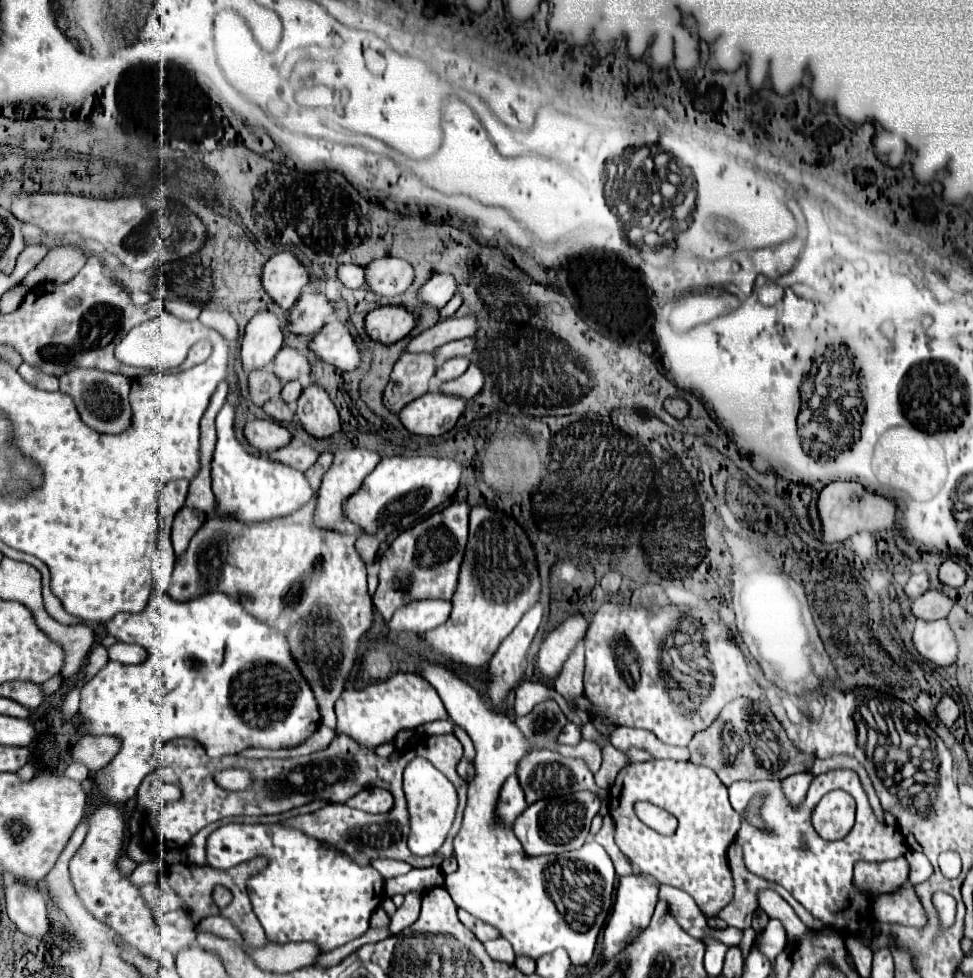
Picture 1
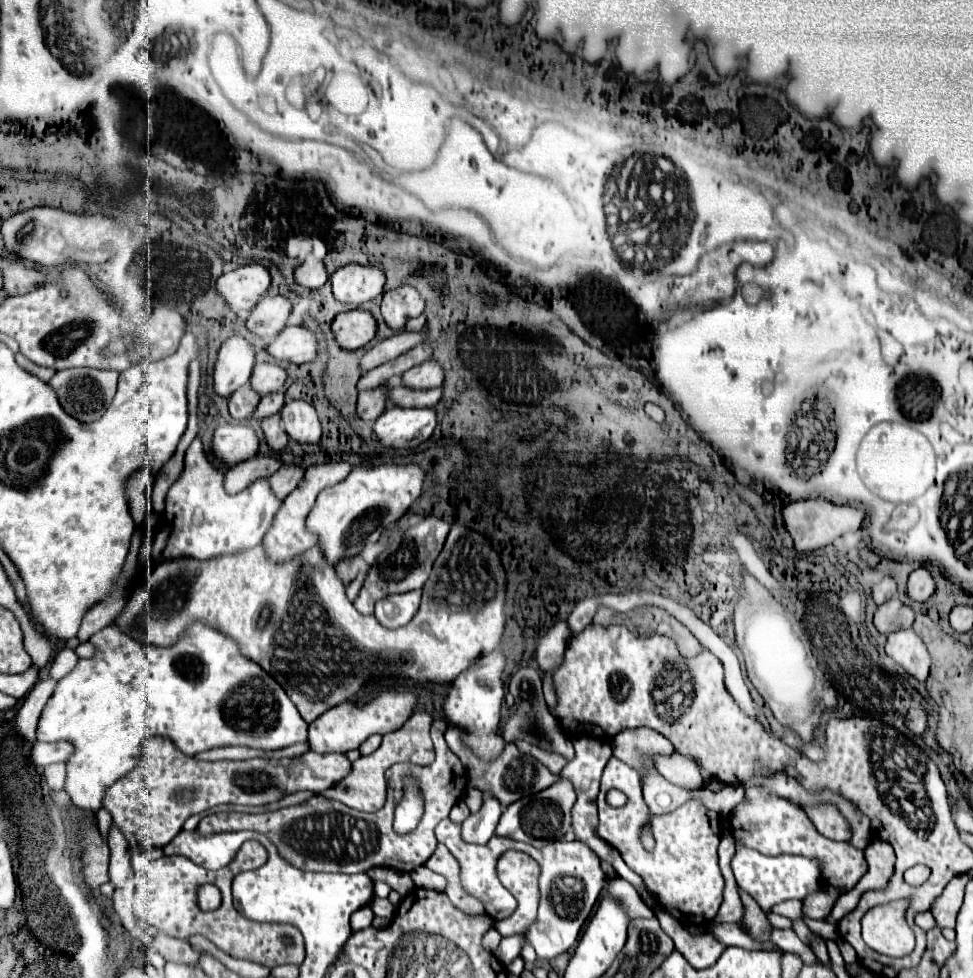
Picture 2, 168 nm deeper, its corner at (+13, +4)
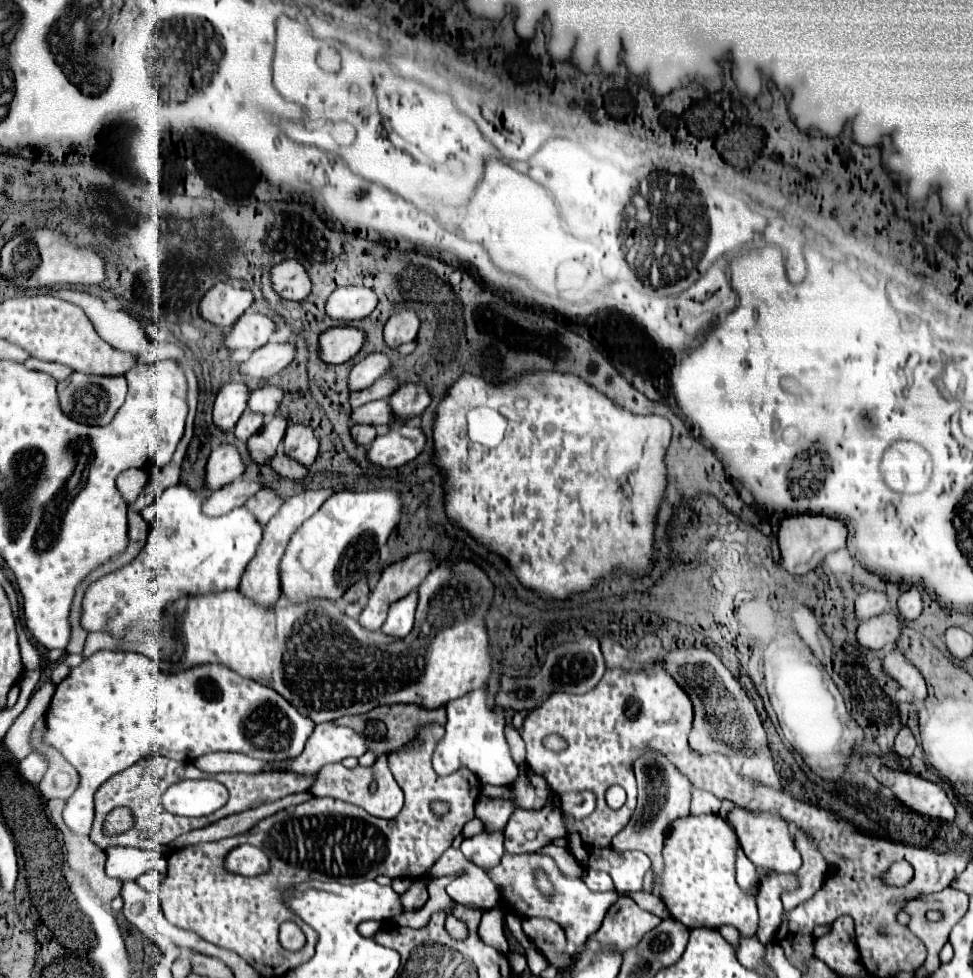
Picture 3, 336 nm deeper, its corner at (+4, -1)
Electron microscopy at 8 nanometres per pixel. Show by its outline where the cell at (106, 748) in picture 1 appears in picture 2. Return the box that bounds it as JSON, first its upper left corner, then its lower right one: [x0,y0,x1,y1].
[31,742,73,766]

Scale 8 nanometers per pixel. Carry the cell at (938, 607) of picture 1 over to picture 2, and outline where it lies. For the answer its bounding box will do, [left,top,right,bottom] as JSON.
[873,598,915,634]

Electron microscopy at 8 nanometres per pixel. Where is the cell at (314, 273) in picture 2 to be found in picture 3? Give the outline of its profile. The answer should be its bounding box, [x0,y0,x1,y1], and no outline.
[268,261,312,301]

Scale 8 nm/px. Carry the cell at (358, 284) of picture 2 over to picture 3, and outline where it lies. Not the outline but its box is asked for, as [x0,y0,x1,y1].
[326,287,378,321]

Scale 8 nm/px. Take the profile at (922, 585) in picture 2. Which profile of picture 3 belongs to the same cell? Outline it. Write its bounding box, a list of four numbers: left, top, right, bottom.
[898,587,922,621]

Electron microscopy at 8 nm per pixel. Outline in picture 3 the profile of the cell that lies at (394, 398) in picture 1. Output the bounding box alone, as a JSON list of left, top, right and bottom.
[352,425,376,447]

